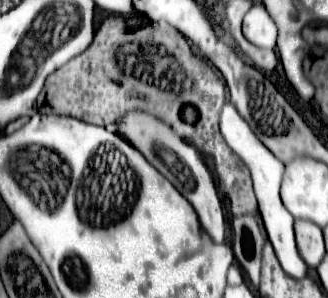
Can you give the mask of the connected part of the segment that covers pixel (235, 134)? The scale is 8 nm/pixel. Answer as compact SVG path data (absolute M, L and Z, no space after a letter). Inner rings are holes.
M225 102L223 112L221 112L221 134L225 138L225 142L229 144L229 148L251 168L251 176L253 176L253 186L255 186L255 196L259 202L259 212L267 230L267 238L273 244L273 250L281 262L281 268L293 276L293 278L303 278L307 276L307 264L303 262L303 258L297 252L295 246L295 234L293 234L293 216L289 214L289 210L283 206L281 198L279 198L279 184L281 184L281 176L283 176L283 162L277 160L263 144L261 140L257 140L257 136L251 132L249 124L239 116L239 112L235 110L235 106L231 102Z

